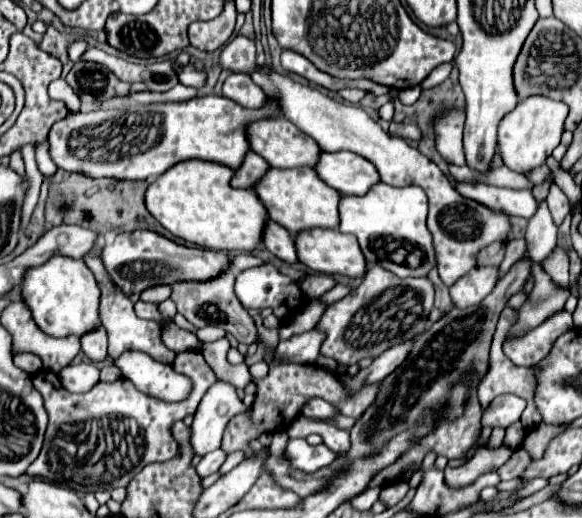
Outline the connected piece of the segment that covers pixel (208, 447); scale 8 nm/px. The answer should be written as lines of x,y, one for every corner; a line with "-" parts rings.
221,380
213,384
213,388
209,388
205,398
201,400
195,412
195,420
191,424
189,444
191,444
193,456
201,458
217,450
227,422
237,412
243,412
243,410
246,410
246,406
243,406
243,402
239,400
231,384

